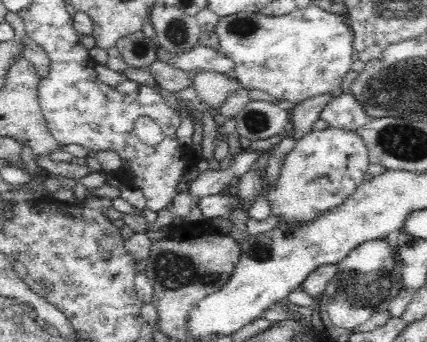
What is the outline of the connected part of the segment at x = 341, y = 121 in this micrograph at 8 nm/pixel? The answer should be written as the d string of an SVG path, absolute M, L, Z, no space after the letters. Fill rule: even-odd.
M350 93L333 97L320 114L326 123L333 128L344 128L356 131L369 119L358 100Z

